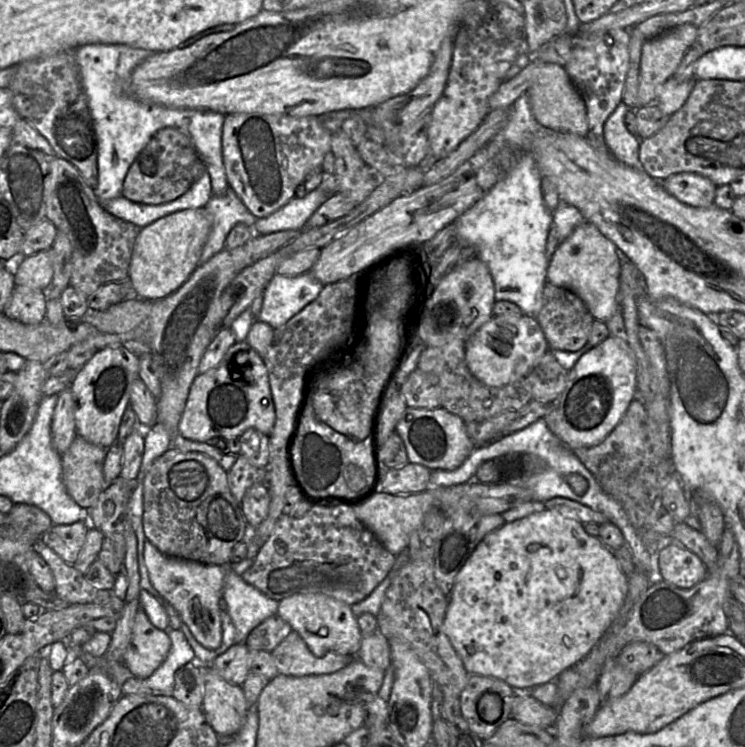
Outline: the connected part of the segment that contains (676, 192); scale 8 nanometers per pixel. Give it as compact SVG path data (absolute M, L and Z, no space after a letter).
M680 172L661 181L663 187L680 202L692 207L713 204L717 186L708 178L693 172Z

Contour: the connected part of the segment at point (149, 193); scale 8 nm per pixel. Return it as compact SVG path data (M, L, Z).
M175 128L158 130L131 164L121 196L142 204L158 205L177 199L194 183L191 168L199 155L190 138Z

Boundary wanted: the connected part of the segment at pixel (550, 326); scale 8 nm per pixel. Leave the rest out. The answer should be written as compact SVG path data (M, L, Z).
M548 280L542 293L542 307L535 316L543 330L549 350L578 351L586 343L594 317L584 301L573 291L551 284Z

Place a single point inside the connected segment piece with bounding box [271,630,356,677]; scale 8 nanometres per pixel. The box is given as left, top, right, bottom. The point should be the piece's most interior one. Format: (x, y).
(292, 657)

